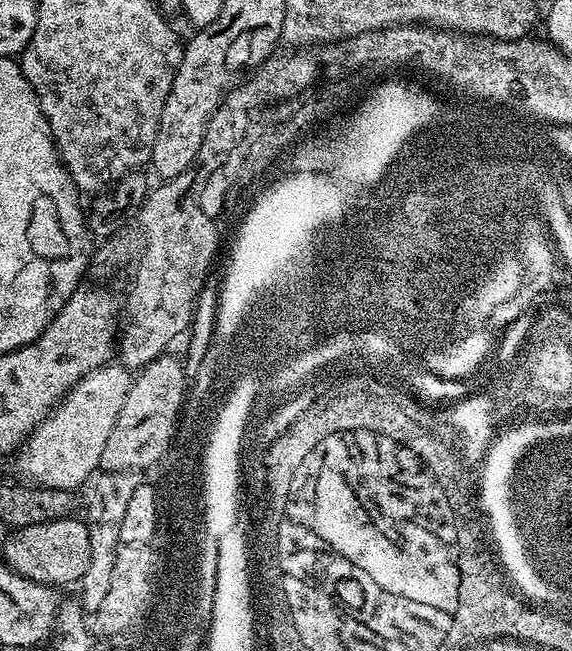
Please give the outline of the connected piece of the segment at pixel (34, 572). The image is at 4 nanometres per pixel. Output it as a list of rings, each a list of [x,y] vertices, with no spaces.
[[[69,518],[17,528],[9,531],[8,540],[2,545],[2,552],[3,563],[10,570],[22,574],[22,578],[30,578],[35,584],[76,586],[86,574],[86,566],[90,566],[88,525],[83,519]]]

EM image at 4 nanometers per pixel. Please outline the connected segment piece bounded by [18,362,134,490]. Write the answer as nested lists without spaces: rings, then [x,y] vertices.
[[[119,362],[103,364],[98,370],[82,377],[65,394],[64,399],[48,413],[46,419],[36,426],[27,441],[20,445],[18,449],[20,472],[24,476],[29,476],[29,478],[24,478],[42,488],[76,490],[79,489],[79,484],[87,485],[93,479],[97,469],[100,468],[102,450],[106,450],[106,438],[110,438],[110,430],[114,430],[118,410],[122,410],[122,402],[126,402],[126,394],[130,390],[133,379],[133,373]]]

